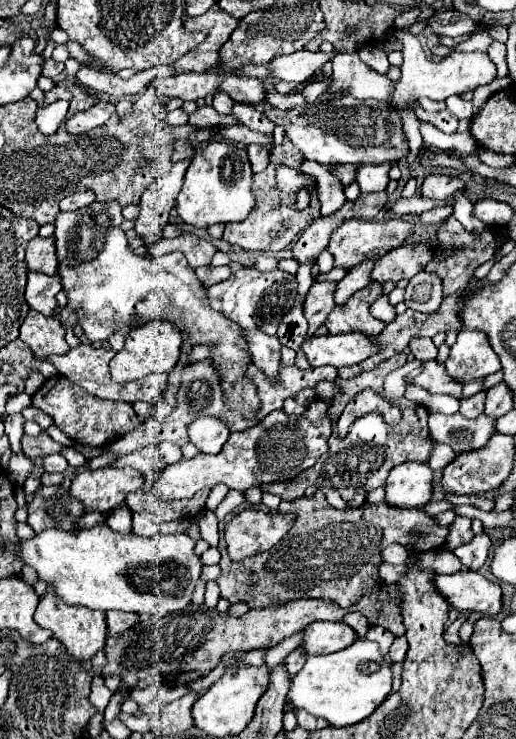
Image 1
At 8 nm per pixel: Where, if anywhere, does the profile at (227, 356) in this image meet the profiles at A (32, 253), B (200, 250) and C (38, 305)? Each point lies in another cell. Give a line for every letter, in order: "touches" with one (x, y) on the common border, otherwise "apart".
A: touches (56, 253)
B: touches (177, 251)
C: touches (60, 279)

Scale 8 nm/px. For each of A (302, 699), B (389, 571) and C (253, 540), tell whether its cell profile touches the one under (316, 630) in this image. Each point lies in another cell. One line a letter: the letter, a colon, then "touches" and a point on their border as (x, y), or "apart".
A: touches (333, 651)
B: apart
C: apart

